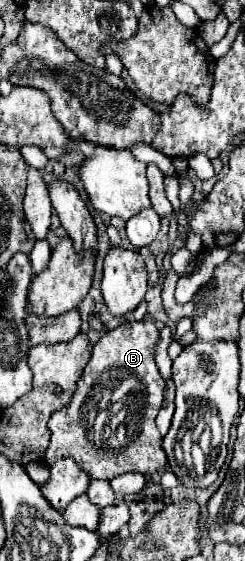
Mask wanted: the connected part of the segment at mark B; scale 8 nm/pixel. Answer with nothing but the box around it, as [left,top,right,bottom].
[45,320,167,480]

